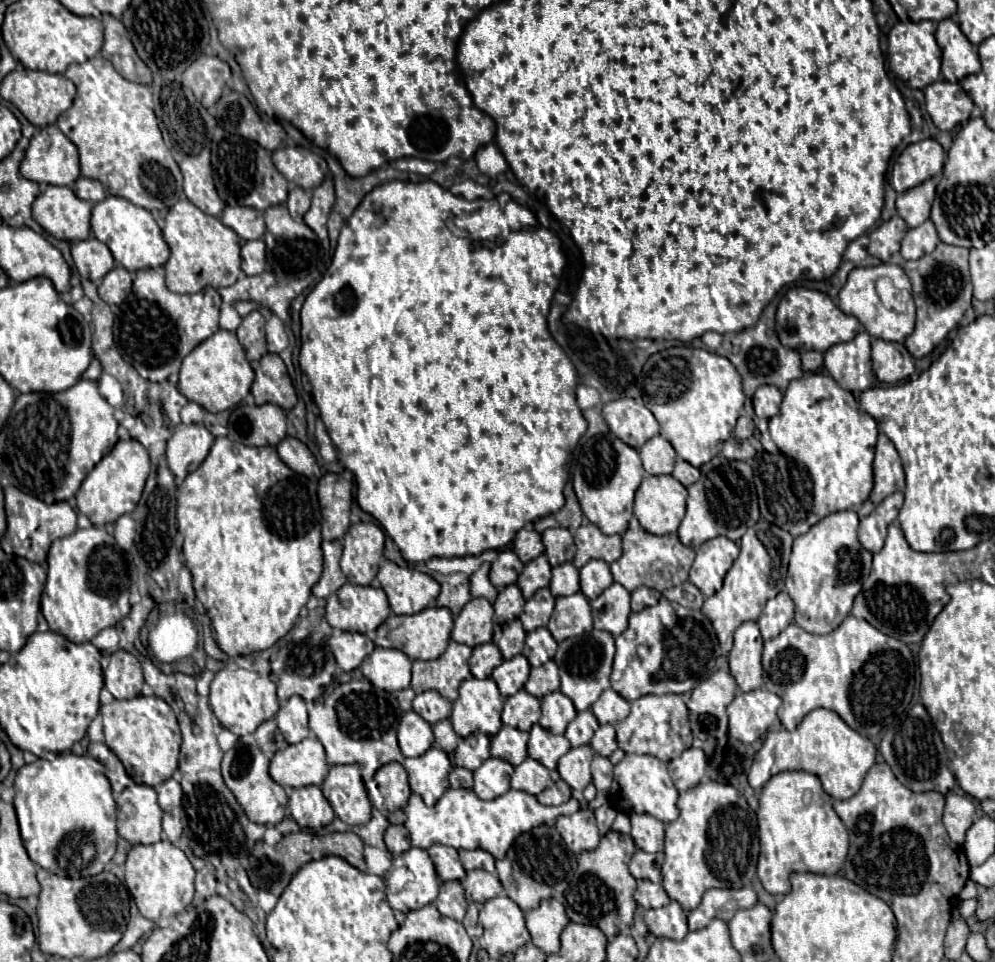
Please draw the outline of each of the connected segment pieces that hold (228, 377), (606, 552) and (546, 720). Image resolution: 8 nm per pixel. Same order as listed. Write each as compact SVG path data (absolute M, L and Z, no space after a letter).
M219 329L211 337L207 337L203 343L199 343L185 359L179 371L179 391L193 403L201 405L203 409L211 413L225 411L239 401L245 399L245 395L251 389L253 383L253 369L249 361L245 359L245 351L237 341L237 335L227 329Z
M583 523L577 529L575 545L577 545L577 553L575 553L573 565L577 569L581 569L591 559L603 559L607 563L613 563L615 559L621 557L621 537L605 535L593 523Z
M553 691L541 699L541 719L539 725L551 733L563 733L567 725L575 719L577 711L567 695Z

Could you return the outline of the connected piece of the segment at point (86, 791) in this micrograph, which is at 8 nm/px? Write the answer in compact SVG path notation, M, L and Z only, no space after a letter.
M59 753L53 761L37 759L31 765L23 765L15 777L15 811L19 819L20 835L25 851L31 861L47 871L61 877L91 877L103 871L103 867L113 859L119 835L117 834L117 809L111 795L109 779L103 773L103 765L89 755Z

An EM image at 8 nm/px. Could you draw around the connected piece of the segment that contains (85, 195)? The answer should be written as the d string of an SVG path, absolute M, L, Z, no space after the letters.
M79 177L73 185L71 185L73 193L79 197L79 199L85 199L85 201L91 201L91 203L99 203L107 197L107 191L105 187L95 181L95 179L87 179L87 177Z

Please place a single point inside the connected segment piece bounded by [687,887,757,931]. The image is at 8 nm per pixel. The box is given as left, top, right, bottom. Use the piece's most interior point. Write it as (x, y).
(722, 903)

